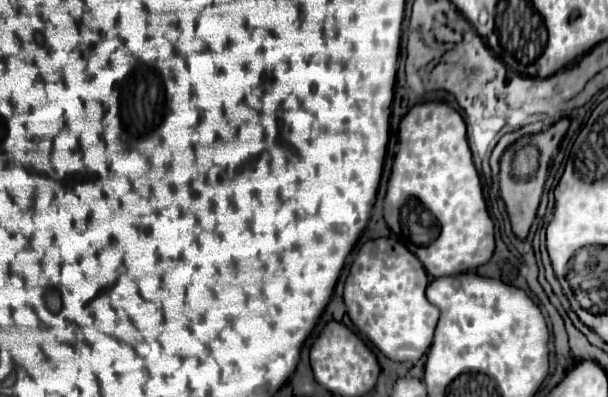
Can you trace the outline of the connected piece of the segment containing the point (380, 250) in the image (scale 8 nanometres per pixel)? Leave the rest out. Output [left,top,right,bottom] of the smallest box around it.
[344,239,440,363]

